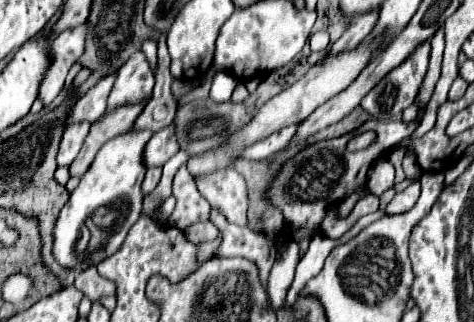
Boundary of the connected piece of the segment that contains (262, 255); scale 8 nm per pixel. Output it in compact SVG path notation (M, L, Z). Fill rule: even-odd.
M251 233L251 235L253 237L245 237L245 241L241 239L241 241L231 241L231 243L221 243L217 247L217 255L219 257L241 255L241 257L255 261L259 267L259 273L261 273L261 283L267 285L267 275L269 275L269 269L273 267L277 247L261 233ZM269 243L271 243L271 247L269 247Z

